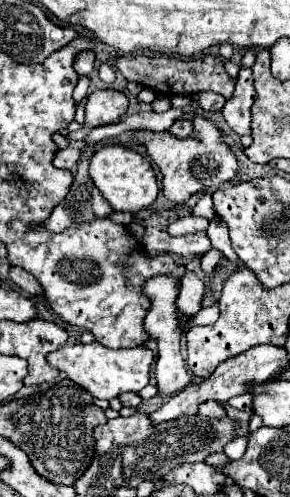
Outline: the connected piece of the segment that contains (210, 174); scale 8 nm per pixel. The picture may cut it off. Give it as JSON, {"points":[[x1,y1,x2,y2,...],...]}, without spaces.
{"points":[[193,116,193,134,187,138,173,136,171,132,147,132,135,130,135,140,145,146,147,156,161,168,163,174,163,194,173,204,185,204,193,194,203,190,213,190,229,180,233,180,239,172,239,160,235,152,223,142,221,130,203,116]]}

